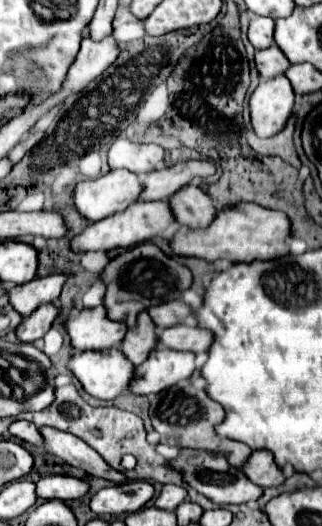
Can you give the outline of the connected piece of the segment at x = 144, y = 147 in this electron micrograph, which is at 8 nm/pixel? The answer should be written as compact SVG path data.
M116 138L108 150L110 168L126 168L138 176L162 164L164 150L156 144L136 144L128 138Z

